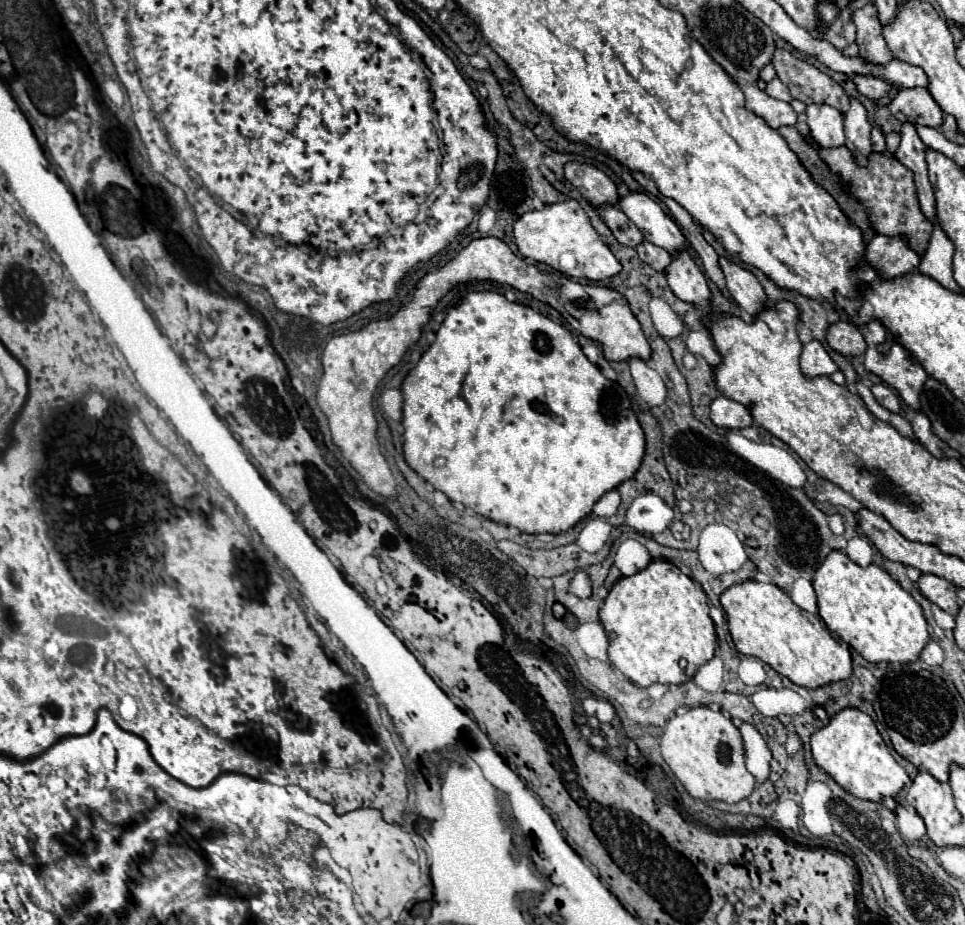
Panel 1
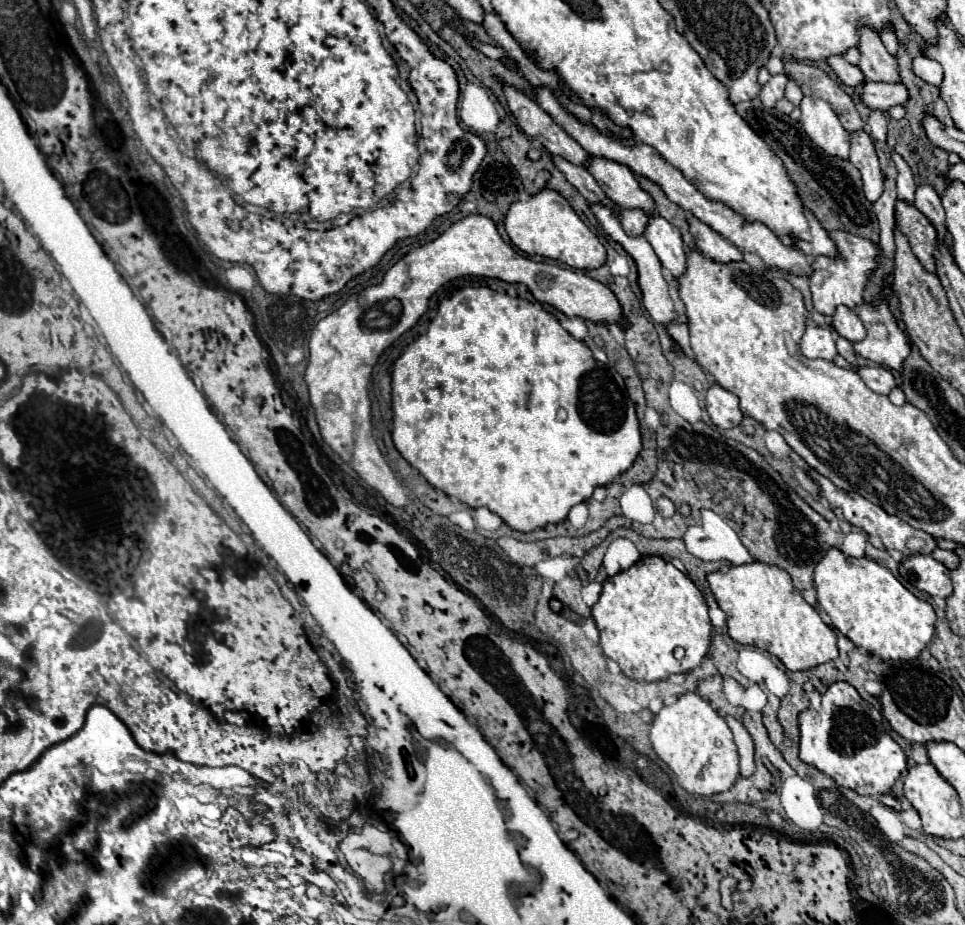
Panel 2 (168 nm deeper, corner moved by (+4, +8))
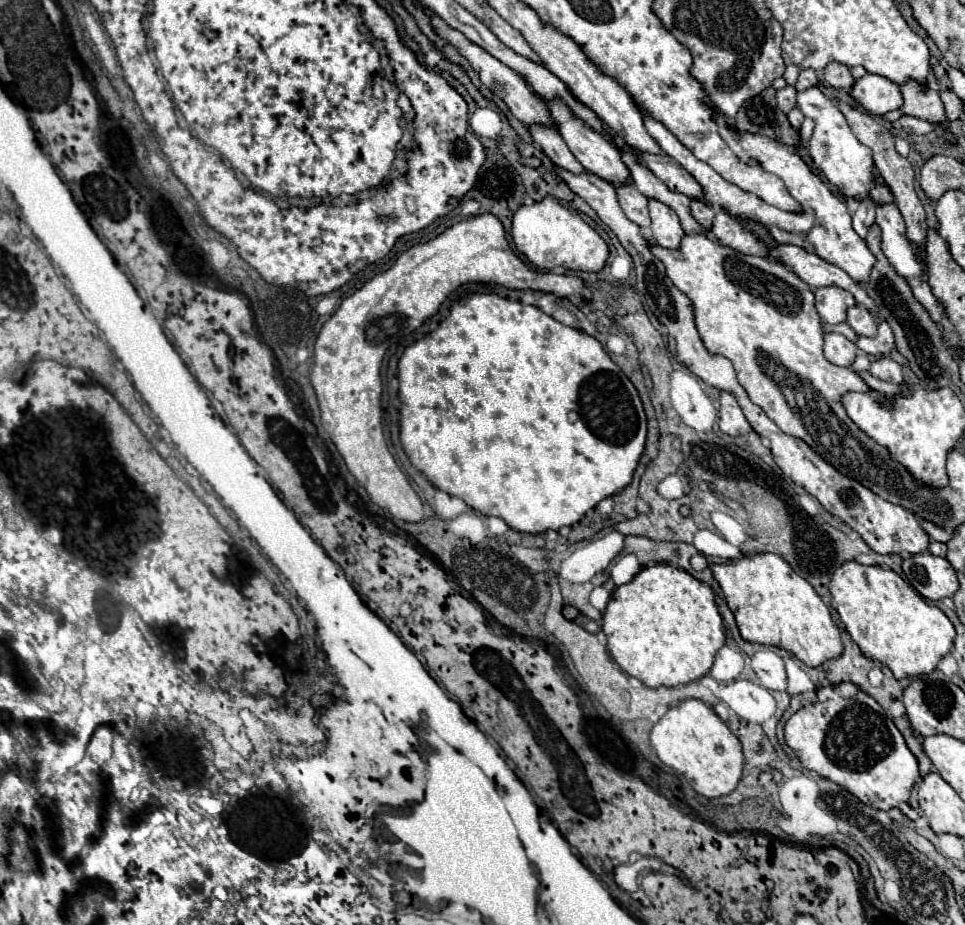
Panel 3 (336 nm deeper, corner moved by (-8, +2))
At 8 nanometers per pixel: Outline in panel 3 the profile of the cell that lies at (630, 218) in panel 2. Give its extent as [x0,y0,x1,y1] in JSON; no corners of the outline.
[616,186,650,228]

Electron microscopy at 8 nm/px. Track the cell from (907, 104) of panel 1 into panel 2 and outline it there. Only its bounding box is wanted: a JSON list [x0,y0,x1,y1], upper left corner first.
[860,80,910,112]

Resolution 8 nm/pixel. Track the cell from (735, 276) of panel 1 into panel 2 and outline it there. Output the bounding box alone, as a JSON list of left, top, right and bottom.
[686,214,742,262]

